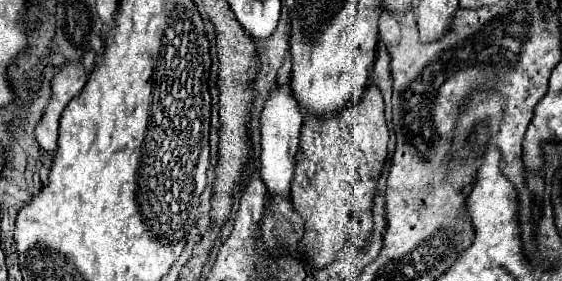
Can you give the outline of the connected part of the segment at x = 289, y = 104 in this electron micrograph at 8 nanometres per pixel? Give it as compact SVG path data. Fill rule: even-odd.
M289 85L277 87L263 107L261 113L261 167L259 175L263 177L263 185L267 189L267 197L289 199L291 181L295 179L295 153L299 151L299 135L303 125L303 113L289 89Z

